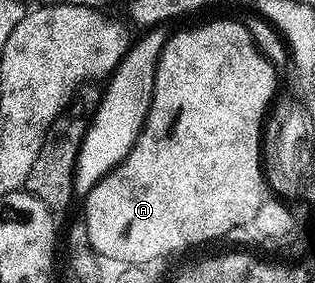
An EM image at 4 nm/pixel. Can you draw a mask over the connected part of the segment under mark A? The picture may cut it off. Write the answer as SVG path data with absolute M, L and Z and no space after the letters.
M240 20L209 21L206 25L197 25L194 29L181 29L174 32L163 47L161 58L157 64L155 87L151 107L147 111L147 119L143 123L141 133L133 145L132 151L102 179L90 193L84 194L85 201L85 232L88 248L94 249L97 257L113 257L121 259L123 265L130 261L145 261L157 254L173 253L181 255L184 249L192 245L201 245L204 241L224 238L229 225L237 225L237 221L245 221L257 207L257 197L261 197L261 185L266 181L262 168L262 130L266 124L270 109L265 101L274 96L279 89L277 83L278 70L260 53L259 47L253 42L248 27Z

